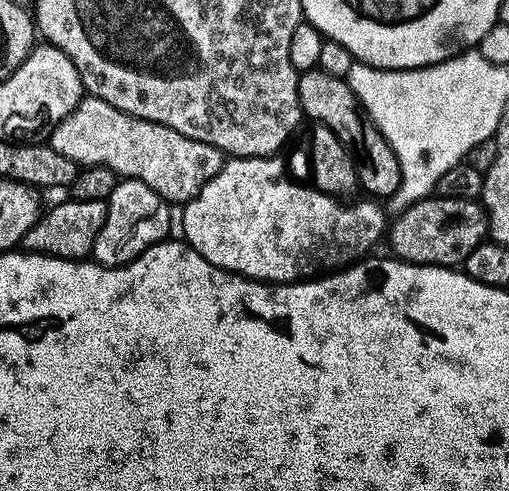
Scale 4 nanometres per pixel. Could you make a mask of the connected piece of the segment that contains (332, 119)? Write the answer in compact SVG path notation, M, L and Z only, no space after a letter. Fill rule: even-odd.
M321 70L299 73L298 98L300 110L309 121L324 124L346 146L346 150L356 162L356 179L361 189L365 188L372 198L390 198L398 190L402 182L402 170L398 158L386 142L386 138L378 130L378 126L364 112L358 98L350 90L347 79L335 77Z

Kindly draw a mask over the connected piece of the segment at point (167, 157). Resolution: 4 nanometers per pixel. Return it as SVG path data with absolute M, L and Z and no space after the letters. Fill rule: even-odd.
M85 95L70 115L51 129L50 143L58 154L66 154L77 166L97 164L114 170L117 177L146 182L172 206L193 200L226 163L225 153L206 142L186 138L178 130L126 114L110 102Z

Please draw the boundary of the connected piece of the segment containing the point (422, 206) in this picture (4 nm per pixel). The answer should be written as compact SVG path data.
M433 194L425 200L414 202L409 208L395 213L396 221L391 221L386 232L386 244L392 247L391 255L408 264L434 264L437 268L452 268L463 265L464 259L488 236L488 218L484 209L475 199L462 196L442 196Z

